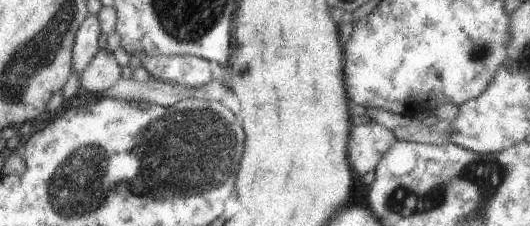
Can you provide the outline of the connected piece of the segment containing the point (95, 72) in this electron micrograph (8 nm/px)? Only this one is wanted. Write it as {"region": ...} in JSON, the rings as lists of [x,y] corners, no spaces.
{"region":[[[99,48],[95,57],[81,71],[78,77],[79,85],[87,92],[103,93],[119,79],[120,71],[121,66],[115,62],[113,54],[107,53],[105,48]]]}

